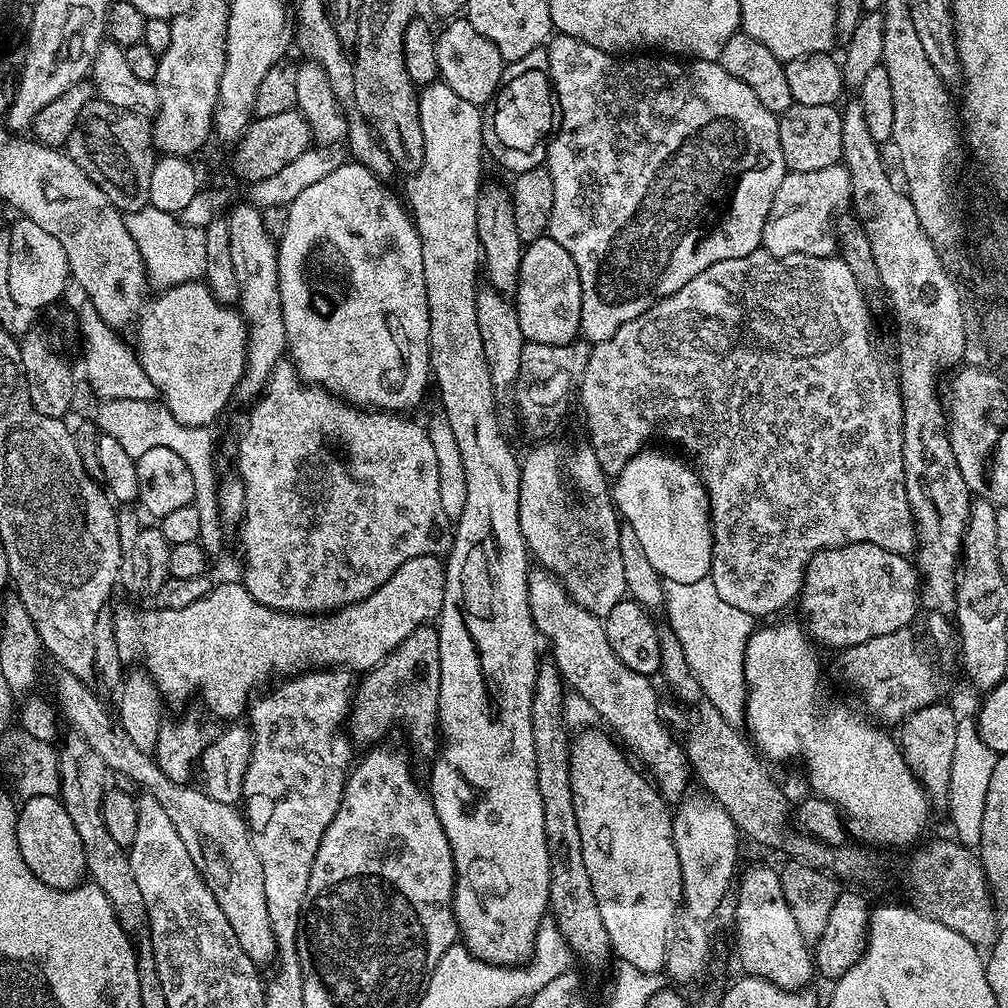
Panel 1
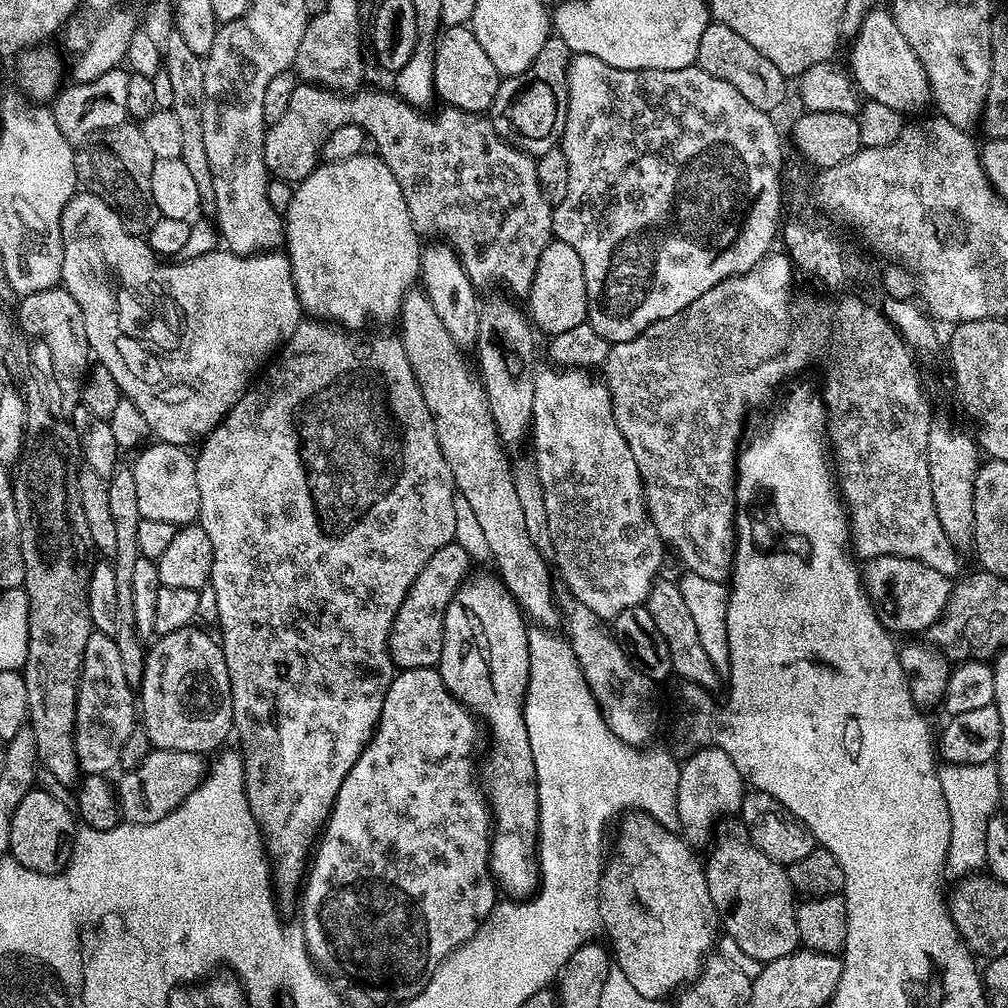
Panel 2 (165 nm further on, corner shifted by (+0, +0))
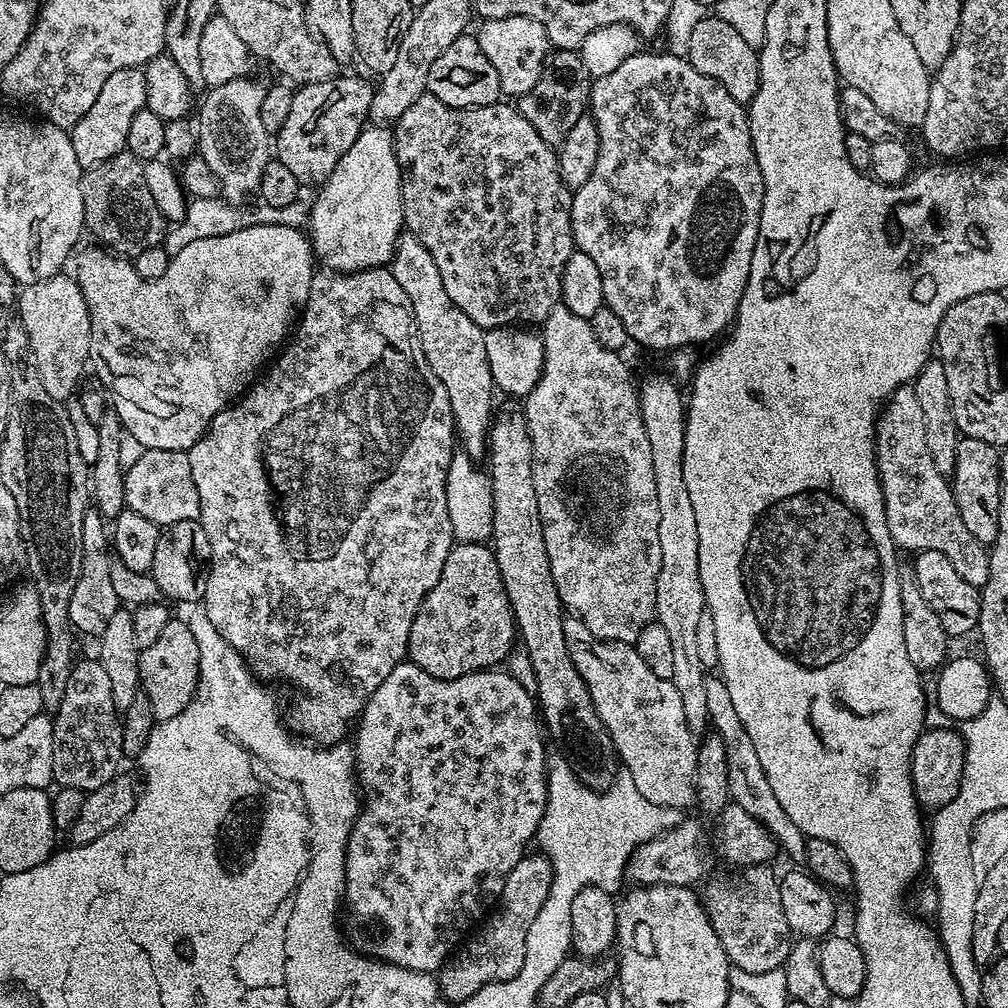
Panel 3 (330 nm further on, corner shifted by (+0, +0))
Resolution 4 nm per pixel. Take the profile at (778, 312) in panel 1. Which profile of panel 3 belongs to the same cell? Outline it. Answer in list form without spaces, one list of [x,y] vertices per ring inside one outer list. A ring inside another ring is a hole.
[[[901,386],[892,391],[876,421],[876,474],[880,477],[880,489],[884,495],[886,526],[897,549],[904,548],[911,554],[926,550],[938,550],[954,562],[954,570],[970,582],[970,586],[983,589],[988,581],[989,549],[979,544],[966,530],[966,522],[955,505],[949,477],[943,476],[930,458],[930,446],[926,446],[926,418],[918,403],[915,387]]]

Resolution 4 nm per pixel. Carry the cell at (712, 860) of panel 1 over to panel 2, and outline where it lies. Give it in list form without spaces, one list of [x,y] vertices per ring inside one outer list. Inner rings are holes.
[[[715,746],[697,748],[689,756],[692,757],[680,764],[676,819],[679,831],[689,845],[707,845],[713,835],[716,821],[739,813],[740,804],[746,795],[746,781],[738,766],[730,762],[730,754],[726,754],[726,750]]]

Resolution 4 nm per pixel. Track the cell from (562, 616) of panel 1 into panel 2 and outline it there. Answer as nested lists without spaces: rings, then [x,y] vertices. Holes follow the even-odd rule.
[[[413,286],[402,298],[399,324],[398,335],[432,415],[438,446],[450,466],[457,493],[466,498],[482,526],[496,564],[495,575],[533,625],[555,629],[562,617],[554,595],[554,572],[538,546],[530,542],[526,514],[522,514],[522,502],[518,502],[512,481],[514,468],[508,465],[507,451],[496,432],[477,369],[470,360],[468,365],[465,349],[450,338],[423,287]]]

